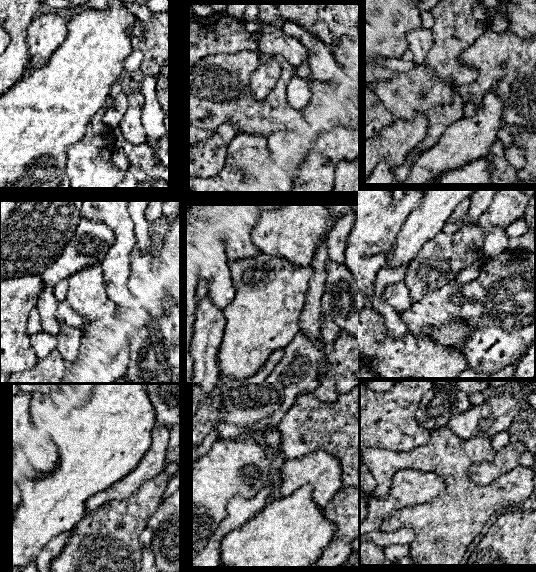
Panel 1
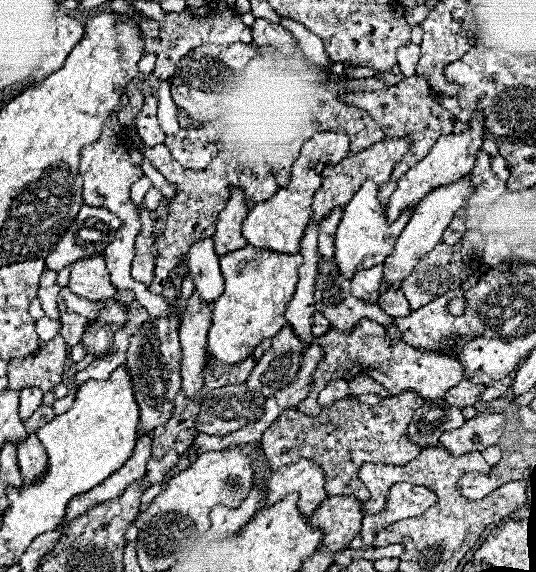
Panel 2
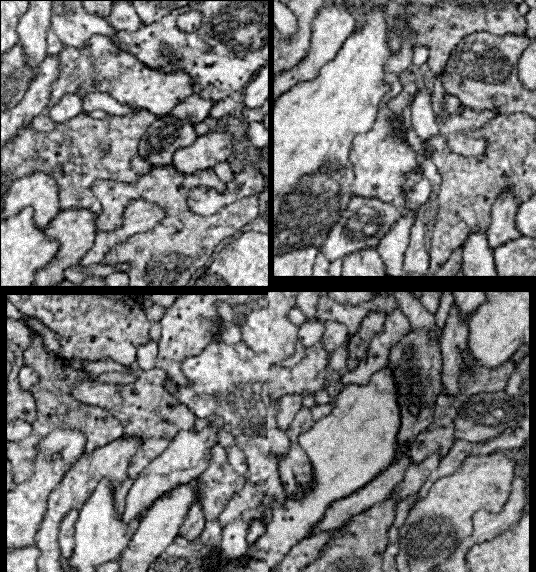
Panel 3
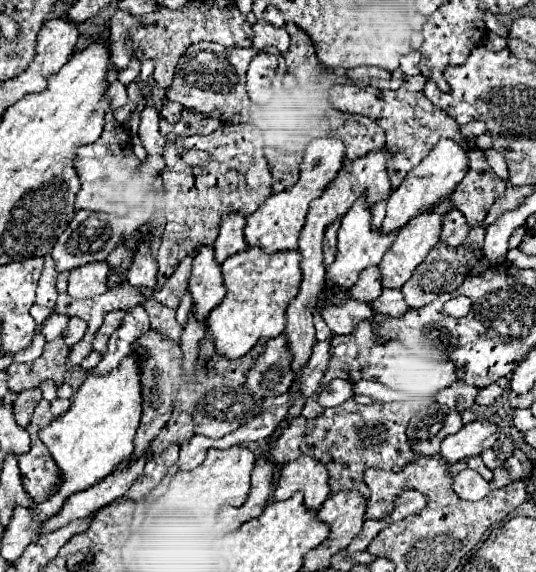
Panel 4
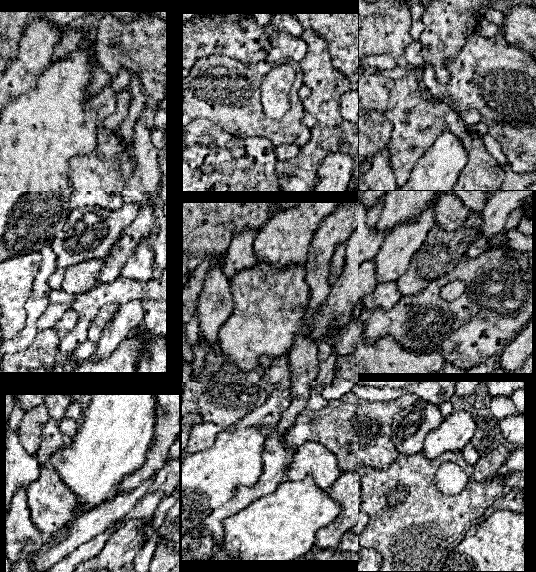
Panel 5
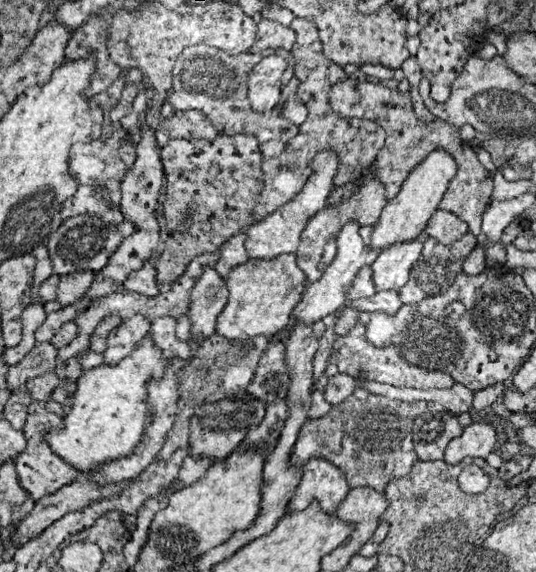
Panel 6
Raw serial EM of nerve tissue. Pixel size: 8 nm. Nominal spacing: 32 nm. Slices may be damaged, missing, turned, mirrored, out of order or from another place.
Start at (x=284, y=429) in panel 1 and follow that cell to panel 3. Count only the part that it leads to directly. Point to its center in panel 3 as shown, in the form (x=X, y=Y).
(x=79, y=152)

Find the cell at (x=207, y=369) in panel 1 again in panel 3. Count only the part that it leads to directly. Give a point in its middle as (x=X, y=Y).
(x=456, y=332)

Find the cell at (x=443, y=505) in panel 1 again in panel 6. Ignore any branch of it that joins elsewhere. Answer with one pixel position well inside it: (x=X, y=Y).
(x=432, y=524)

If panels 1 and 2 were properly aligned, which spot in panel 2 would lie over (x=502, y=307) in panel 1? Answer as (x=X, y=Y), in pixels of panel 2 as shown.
(x=501, y=316)

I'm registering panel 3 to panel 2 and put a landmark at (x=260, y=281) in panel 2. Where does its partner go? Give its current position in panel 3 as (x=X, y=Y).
(x=533, y=270)

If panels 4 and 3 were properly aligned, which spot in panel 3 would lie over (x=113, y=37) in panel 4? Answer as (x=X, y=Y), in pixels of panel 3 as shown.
(x=386, y=26)

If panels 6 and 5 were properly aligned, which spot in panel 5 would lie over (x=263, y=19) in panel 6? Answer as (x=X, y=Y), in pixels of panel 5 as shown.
(x=276, y=29)

